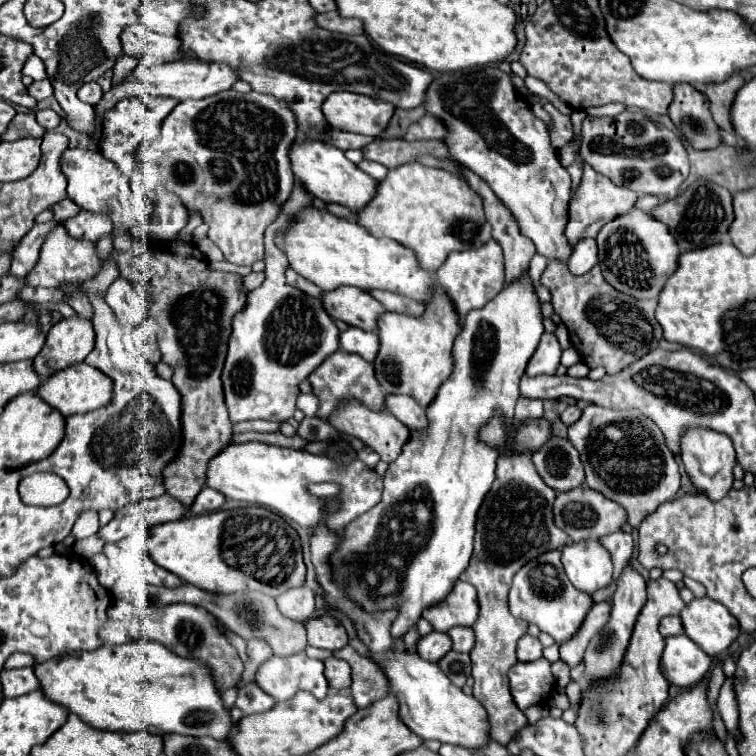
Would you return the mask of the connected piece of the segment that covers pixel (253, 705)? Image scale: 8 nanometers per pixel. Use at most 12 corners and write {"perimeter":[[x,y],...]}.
{"perimeter":[[257,684],[239,690],[235,706],[245,716],[269,710],[275,700]]}

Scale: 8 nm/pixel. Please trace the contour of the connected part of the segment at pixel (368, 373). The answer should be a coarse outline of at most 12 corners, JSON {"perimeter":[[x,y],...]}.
{"perimeter":[[337,350],[307,380],[317,418],[347,400],[387,410],[373,364]]}

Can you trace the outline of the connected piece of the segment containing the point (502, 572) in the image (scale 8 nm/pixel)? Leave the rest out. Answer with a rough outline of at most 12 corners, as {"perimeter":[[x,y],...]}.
{"perimeter":[[501,454],[461,580],[477,590],[473,696],[507,746],[527,622],[511,578],[571,538],[531,454]]}

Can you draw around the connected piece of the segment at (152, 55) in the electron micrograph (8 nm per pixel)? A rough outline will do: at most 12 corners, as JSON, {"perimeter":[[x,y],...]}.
{"perimeter":[[125,28],[125,54],[147,66],[185,58],[177,36]]}

